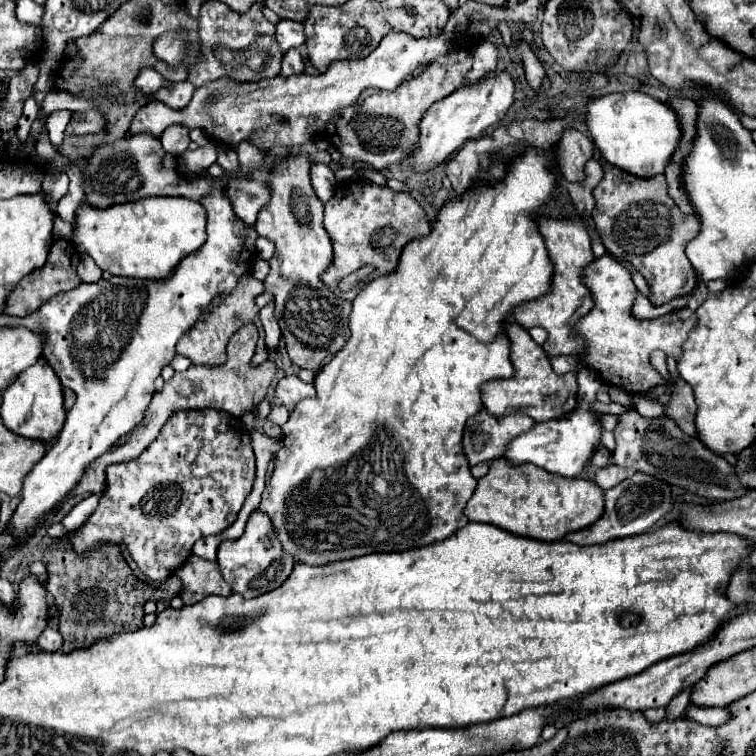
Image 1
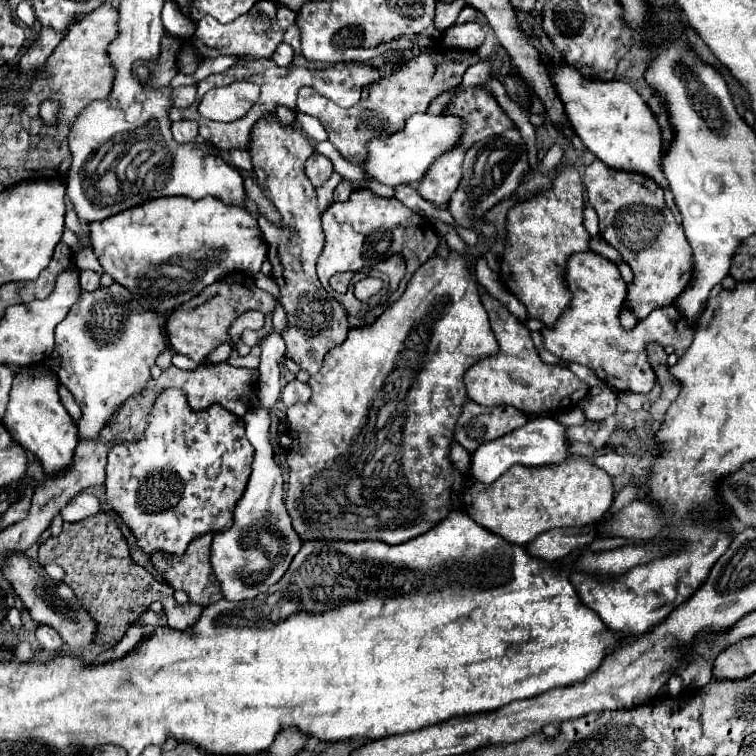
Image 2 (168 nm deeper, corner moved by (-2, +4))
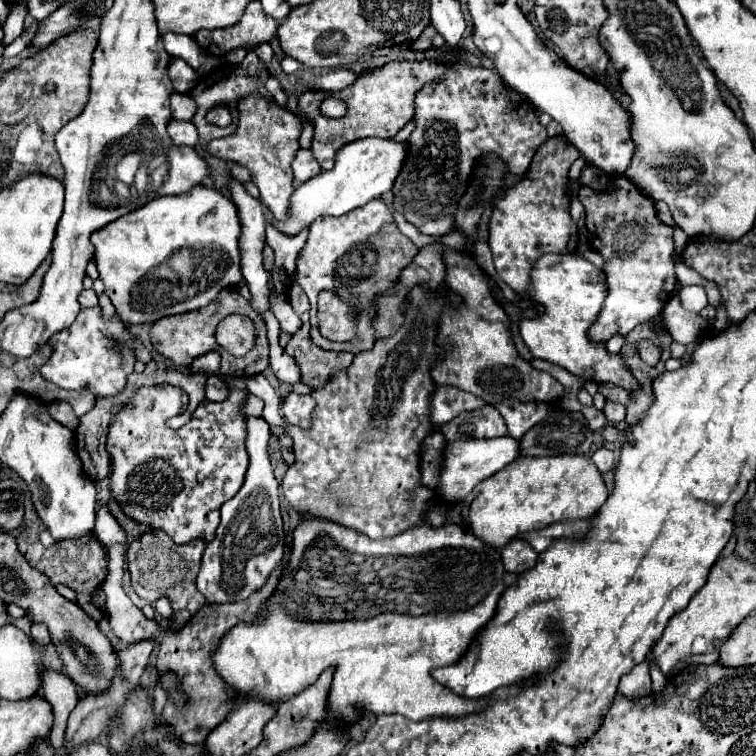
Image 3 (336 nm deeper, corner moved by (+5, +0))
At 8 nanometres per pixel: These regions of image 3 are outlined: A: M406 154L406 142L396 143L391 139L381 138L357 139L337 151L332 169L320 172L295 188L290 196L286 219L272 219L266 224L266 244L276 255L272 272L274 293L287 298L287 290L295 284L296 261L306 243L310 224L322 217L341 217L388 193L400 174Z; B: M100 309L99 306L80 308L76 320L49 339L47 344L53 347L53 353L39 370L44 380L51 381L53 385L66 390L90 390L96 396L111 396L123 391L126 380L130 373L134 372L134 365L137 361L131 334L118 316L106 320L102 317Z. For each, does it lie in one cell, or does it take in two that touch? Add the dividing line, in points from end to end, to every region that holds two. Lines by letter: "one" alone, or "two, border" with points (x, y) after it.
A: two, border (269, 223), (290, 236), (297, 234), (304, 228), (308, 228)
B: one

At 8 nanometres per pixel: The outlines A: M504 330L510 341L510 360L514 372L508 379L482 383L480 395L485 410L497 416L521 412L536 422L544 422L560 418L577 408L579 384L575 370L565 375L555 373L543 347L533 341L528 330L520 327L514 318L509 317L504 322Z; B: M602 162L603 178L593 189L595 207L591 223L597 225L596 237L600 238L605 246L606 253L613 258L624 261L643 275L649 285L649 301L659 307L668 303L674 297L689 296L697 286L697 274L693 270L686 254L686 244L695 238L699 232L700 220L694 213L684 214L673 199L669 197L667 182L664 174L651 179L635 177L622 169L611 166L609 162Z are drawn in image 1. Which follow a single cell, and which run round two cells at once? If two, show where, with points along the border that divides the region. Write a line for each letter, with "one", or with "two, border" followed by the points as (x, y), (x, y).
A: one
B: one

